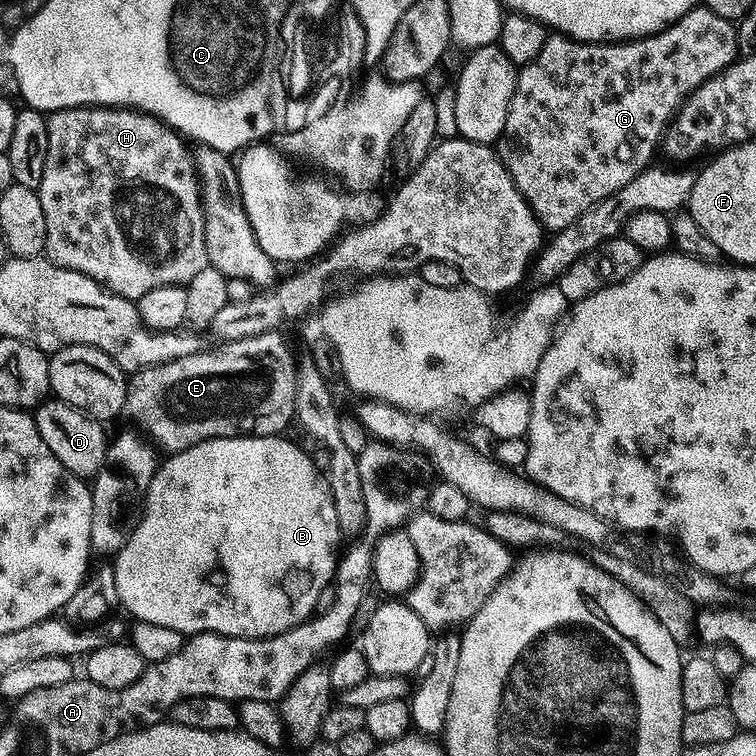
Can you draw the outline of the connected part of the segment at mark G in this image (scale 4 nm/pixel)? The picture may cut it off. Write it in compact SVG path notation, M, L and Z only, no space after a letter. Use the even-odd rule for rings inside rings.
M703 6L693 8L681 20L674 21L668 28L663 28L653 36L643 38L619 42L585 42L574 40L571 36L549 35L546 46L542 46L538 58L534 58L529 64L525 64L519 69L514 98L510 102L510 110L506 114L506 126L498 141L500 161L512 176L516 189L524 195L525 202L531 206L532 213L540 219L540 223L545 229L559 230L570 226L586 210L602 203L610 194L622 190L622 186L626 186L626 182L630 182L630 178L634 178L643 168L647 168L653 163L652 155L655 154L659 144L661 147L674 117L680 111L682 102L687 100L692 92L698 90L698 86L702 86L702 82L723 72L729 64L737 59L737 56L736 28L733 21L722 18Z

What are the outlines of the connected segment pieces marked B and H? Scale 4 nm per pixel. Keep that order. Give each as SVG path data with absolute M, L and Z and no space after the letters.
M277 434L275 436L227 436L226 438L218 438L217 440L207 440L206 442L198 442L194 446L190 446L181 452L173 452L167 457L168 461L161 463L156 469L154 478L148 487L148 494L144 501L142 515L140 521L136 524L136 529L128 536L128 541L120 547L120 551L114 556L114 569L116 578L116 593L119 596L119 603L126 611L133 612L137 621L144 621L146 623L153 623L157 626L166 626L171 630L180 631L183 634L195 634L197 632L216 632L220 636L241 636L247 640L261 640L267 636L277 636L286 630L296 628L299 624L303 624L305 620L313 615L315 603L318 596L333 583L334 575L336 573L336 565L338 563L338 552L336 554L336 547L340 544L342 533L338 526L338 514L334 514L334 502L332 495L328 489L328 482L323 471L316 469L316 464L295 444L292 440L283 440L283 435Z
M85 106L82 108L63 108L51 113L48 121L48 149L46 150L46 170L38 189L42 202L42 214L46 214L47 259L60 268L69 268L89 276L114 296L125 296L127 300L137 301L142 294L150 294L158 286L166 284L187 285L204 267L209 265L204 233L204 205L200 199L200 178L196 172L193 153L188 152L189 145L179 133L172 131L167 124L161 123L147 112L137 112L131 108L105 108L103 106Z

